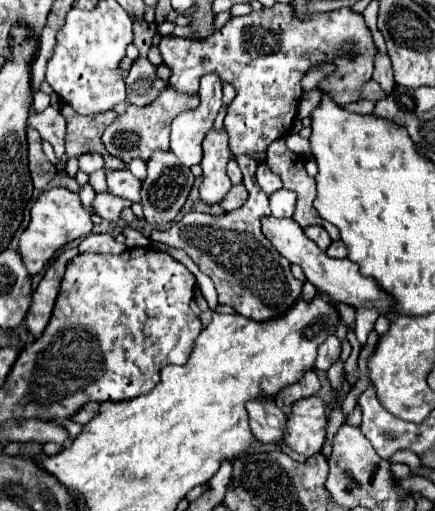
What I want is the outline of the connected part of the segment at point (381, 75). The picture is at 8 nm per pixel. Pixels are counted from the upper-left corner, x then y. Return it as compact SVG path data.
M376 53L376 63L374 63L374 81L380 83L380 87L384 91L392 91L394 89L394 77L392 77L392 63L390 57L386 53Z

